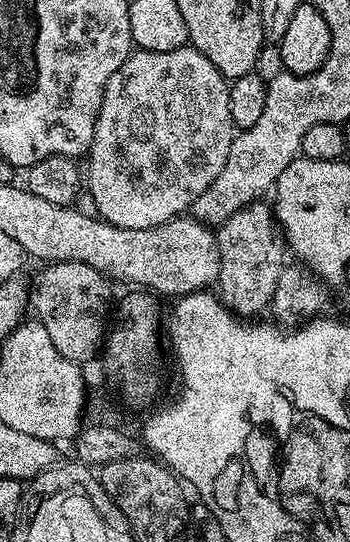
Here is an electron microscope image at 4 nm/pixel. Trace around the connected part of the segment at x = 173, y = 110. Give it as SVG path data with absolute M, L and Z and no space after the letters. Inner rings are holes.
M192 45L172 49L168 53L139 50L131 53L124 61L124 65L120 65L120 69L116 69L116 73L112 73L112 77L104 89L104 101L100 105L96 133L92 137L92 145L88 152L90 164L84 167L84 183L96 201L99 216L106 222L124 229L148 229L189 212L194 206L196 197L200 197L200 193L204 193L208 189L208 185L212 185L212 181L216 181L216 177L220 177L220 169L224 169L224 165L228 161L228 153L232 149L236 128L232 121L232 113L228 109L229 88L230 83L216 69L216 65L212 65L212 61L208 61L208 57L204 57L204 53L200 53Z

